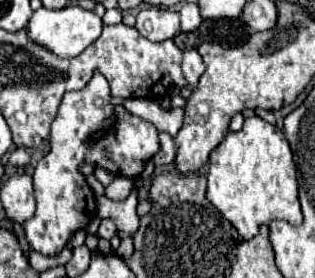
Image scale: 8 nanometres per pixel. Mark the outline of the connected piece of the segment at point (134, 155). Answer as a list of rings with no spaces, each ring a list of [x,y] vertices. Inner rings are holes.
[[[98,70],[82,90],[66,92],[52,122],[50,152],[38,162],[32,174],[36,212],[22,224],[30,246],[44,256],[56,256],[66,246],[70,236],[76,230],[86,228],[96,216],[96,196],[86,184],[86,176],[80,172],[84,164],[113,170],[119,176],[135,178],[142,174],[144,166],[158,150],[160,142],[156,126],[130,114],[124,106],[114,106],[110,84]],[[110,116],[114,116],[112,124]]]

